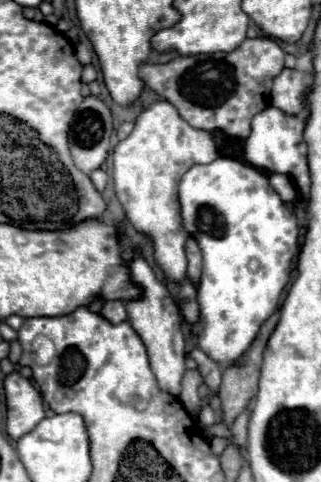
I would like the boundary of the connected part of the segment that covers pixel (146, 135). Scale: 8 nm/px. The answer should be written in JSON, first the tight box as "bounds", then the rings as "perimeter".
{"bounds":[114,100,218,280],"perimeter":[[[158,100],[146,106],[134,122],[134,130],[128,138],[120,140],[114,148],[114,190],[120,200],[126,218],[138,232],[144,232],[154,242],[156,262],[166,272],[168,280],[182,280],[186,276],[186,230],[182,228],[178,182],[194,164],[208,164],[218,158],[216,144],[206,130],[196,130],[180,118],[178,110]]]}

